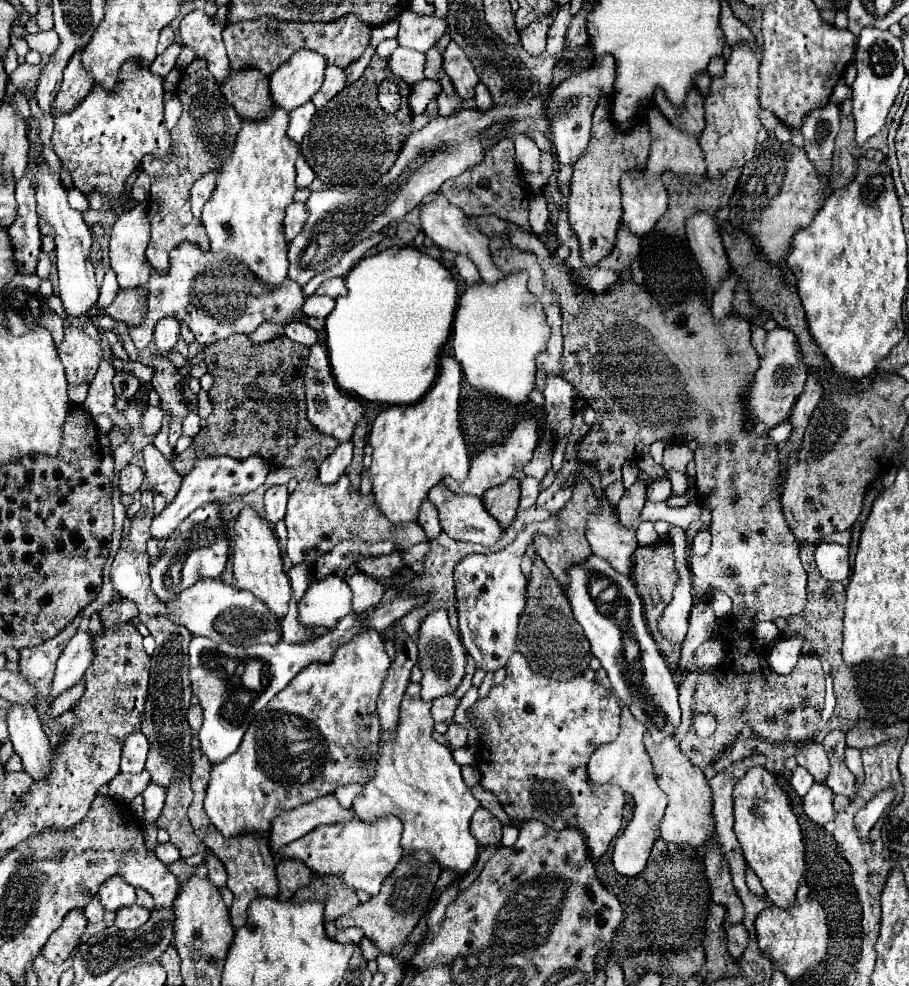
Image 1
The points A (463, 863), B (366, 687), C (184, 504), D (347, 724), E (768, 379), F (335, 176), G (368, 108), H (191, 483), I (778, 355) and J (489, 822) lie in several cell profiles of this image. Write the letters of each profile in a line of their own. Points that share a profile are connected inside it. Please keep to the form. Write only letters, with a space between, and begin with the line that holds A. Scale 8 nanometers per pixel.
A
B D
C H
E I
F G
J

